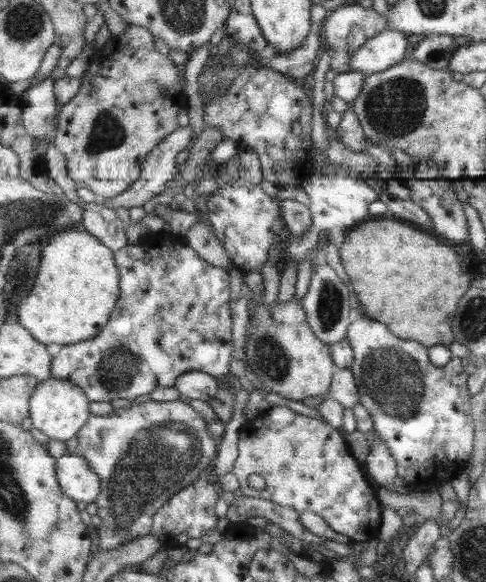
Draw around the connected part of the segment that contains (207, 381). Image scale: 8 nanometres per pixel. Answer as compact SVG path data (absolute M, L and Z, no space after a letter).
M191 371L179 377L174 387L189 399L210 403L219 392L220 381L218 377L206 372Z

